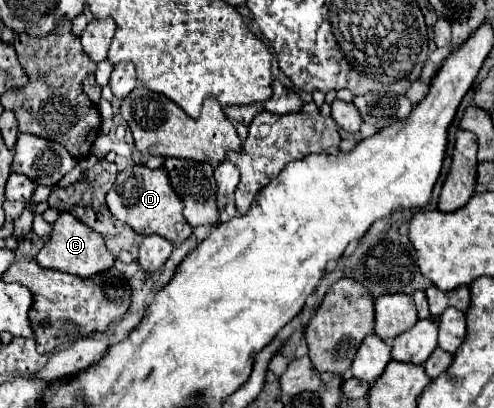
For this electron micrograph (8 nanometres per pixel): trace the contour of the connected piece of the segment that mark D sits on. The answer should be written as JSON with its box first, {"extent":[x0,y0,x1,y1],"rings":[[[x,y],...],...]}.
{"extent":[106,164,190,244],"rings":[[[136,164],[136,166],[130,166],[130,170],[120,172],[116,182],[124,182],[124,184],[122,186],[116,184],[108,192],[106,204],[118,220],[130,224],[138,234],[144,234],[144,236],[160,234],[174,244],[184,242],[190,236],[190,224],[184,220],[184,214],[182,214],[184,204],[172,190],[168,170],[164,166],[152,170],[144,164]]]}

